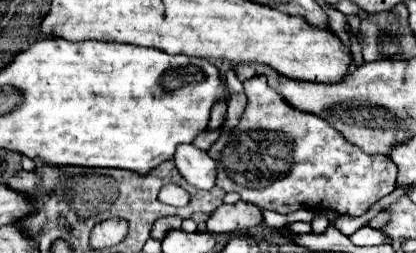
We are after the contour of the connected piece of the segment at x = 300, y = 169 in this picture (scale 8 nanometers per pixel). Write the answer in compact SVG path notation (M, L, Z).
M252 77L244 81L244 93L248 105L238 125L220 135L218 141L208 149L208 155L218 167L218 187L224 191L238 189L236 193L242 197L242 201L276 213L292 213L298 209L330 209L338 215L362 217L374 203L396 189L396 165L388 155L368 155L356 145L348 143L336 129L324 123L324 119L292 109L288 103L276 97L276 91L264 77Z

